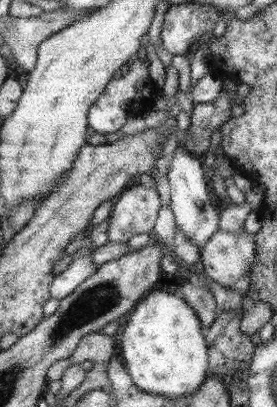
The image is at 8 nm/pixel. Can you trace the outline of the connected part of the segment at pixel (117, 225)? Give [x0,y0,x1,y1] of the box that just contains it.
[107,182,161,242]

